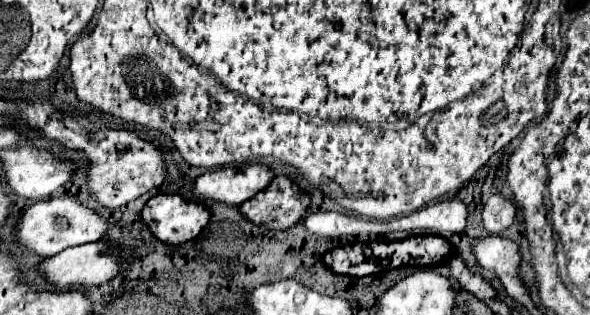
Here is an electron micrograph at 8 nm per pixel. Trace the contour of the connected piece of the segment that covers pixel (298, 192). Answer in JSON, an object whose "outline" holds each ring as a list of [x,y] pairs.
{"outline":[[[278,175],[268,189],[260,191],[252,201],[248,199],[240,211],[256,225],[266,225],[270,229],[290,229],[292,225],[306,219],[308,207],[310,195],[286,175]]]}

